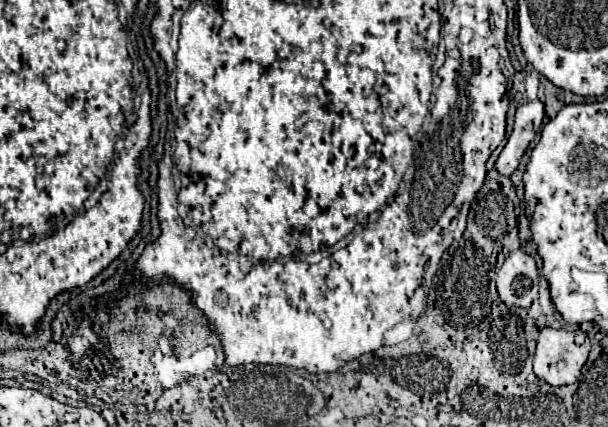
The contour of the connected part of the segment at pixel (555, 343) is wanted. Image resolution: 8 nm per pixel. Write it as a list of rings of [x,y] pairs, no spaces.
[[[545,327],[537,341],[533,371],[551,387],[571,385],[577,381],[589,351],[591,343],[577,343],[575,333]]]

